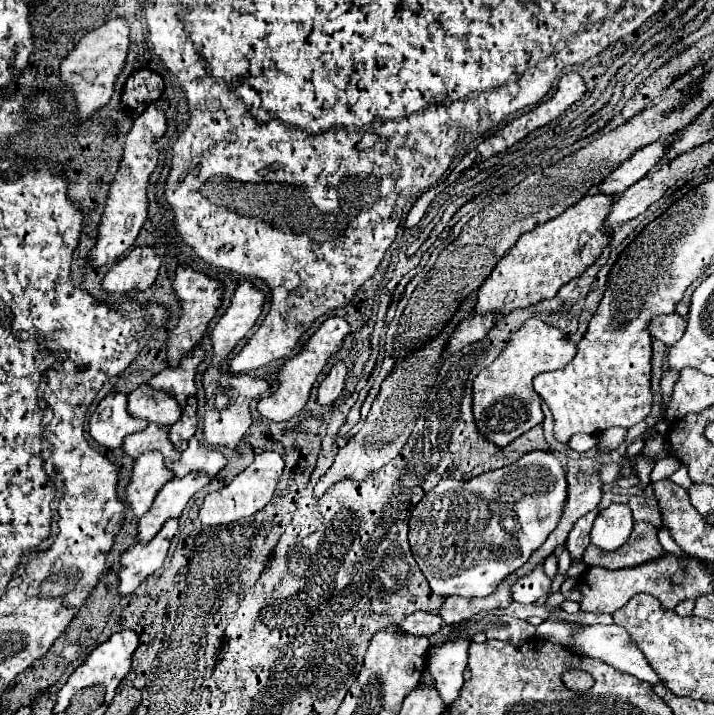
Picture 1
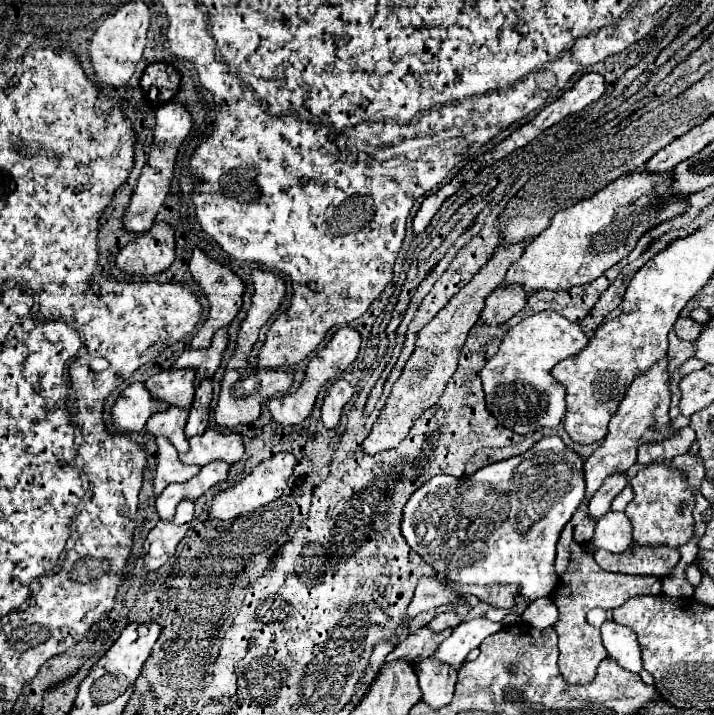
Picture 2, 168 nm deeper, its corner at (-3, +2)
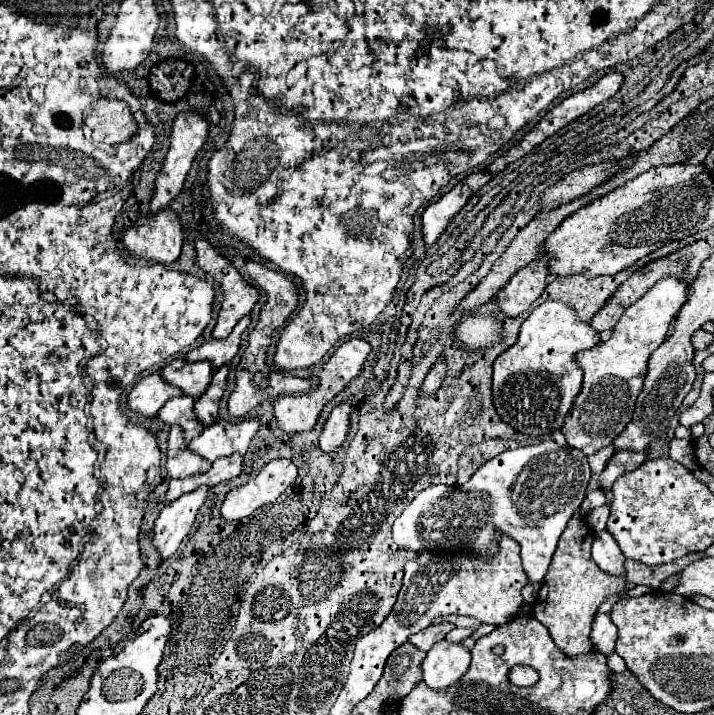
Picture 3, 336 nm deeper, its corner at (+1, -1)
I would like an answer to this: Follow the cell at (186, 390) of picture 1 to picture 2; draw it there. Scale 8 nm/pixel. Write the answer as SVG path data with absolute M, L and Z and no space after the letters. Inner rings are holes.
M222 327L216 331L212 345L208 349L186 349L178 361L172 365L172 369L186 369L192 367L196 369L196 379L212 377L212 373L220 367L222 355L228 347L228 327Z

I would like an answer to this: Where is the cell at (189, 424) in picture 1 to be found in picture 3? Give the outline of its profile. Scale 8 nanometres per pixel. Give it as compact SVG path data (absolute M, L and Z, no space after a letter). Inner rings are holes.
M224 364L214 372L212 382L208 384L206 392L200 398L196 398L194 416L202 426L214 424L214 420L218 416L218 402L224 394L224 388L226 388L226 376L228 376L228 366Z

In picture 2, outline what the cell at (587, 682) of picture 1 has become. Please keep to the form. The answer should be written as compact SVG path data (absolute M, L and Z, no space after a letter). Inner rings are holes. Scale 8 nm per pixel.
M578 541L570 545L570 563L566 571L560 577L560 583L556 591L552 593L552 601L558 607L558 621L554 625L558 633L558 647L560 647L560 671L568 683L574 685L586 685L594 679L598 663L608 655L604 645L602 645L600 631L586 622L586 613L594 607L604 607L604 609L616 609L620 607L626 599L636 597L636 595L658 595L662 591L660 579L656 577L640 577L640 575L618 575L618 573L608 573L602 571L594 555Z

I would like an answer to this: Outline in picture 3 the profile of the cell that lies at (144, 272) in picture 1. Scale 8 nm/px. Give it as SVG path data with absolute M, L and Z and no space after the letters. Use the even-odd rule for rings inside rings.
M164 208L158 214L138 220L122 238L124 248L146 262L172 264L182 250L182 226L178 216Z

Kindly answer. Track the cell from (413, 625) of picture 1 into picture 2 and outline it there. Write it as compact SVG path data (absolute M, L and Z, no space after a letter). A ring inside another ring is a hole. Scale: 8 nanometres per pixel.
M428 627L416 629L412 635L408 635L402 643L396 645L396 649L386 657L386 663L396 659L406 659L408 663L416 665L418 661L430 657L436 651L436 645L440 645L440 641L444 641L450 633L452 629L444 629L440 633L434 633Z

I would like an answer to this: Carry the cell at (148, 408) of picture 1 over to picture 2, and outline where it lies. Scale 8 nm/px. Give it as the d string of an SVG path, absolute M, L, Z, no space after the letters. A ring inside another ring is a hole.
M168 369L152 375L146 381L146 387L156 399L166 401L168 405L190 409L194 401L194 369Z

